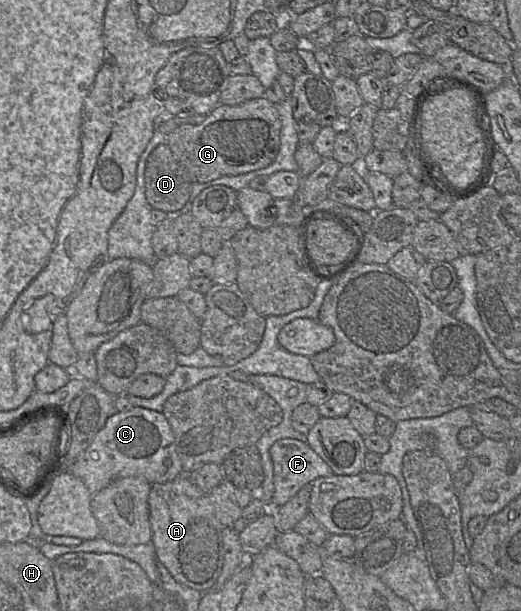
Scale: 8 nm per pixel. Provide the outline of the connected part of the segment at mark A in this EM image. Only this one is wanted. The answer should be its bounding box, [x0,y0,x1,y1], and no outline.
[149,476,224,592]

